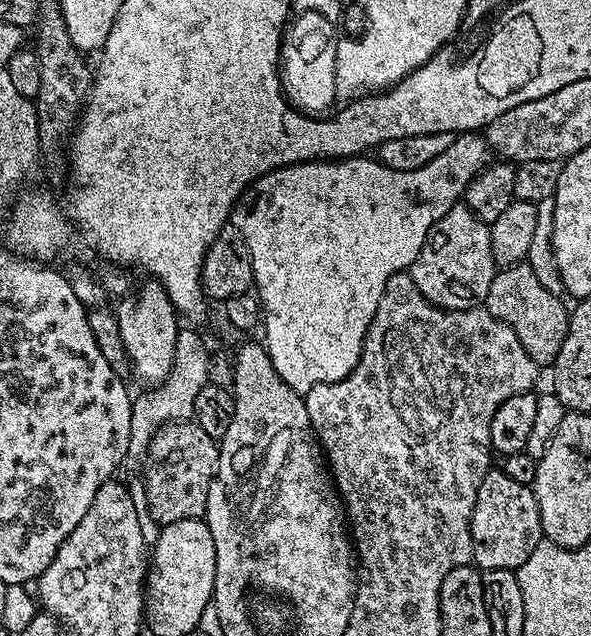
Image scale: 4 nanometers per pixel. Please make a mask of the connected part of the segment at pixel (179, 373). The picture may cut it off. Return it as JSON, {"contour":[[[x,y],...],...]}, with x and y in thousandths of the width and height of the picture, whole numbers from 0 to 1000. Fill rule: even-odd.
{"contour":[[[310,514],[303,517],[298,535],[293,575],[286,591],[264,608],[250,610],[222,631],[223,659],[218,673],[218,704],[240,701],[245,706],[254,700],[257,686],[266,676],[288,664],[320,662],[327,653],[333,618],[354,605],[352,572],[355,550],[350,549],[343,531],[328,519]]]}

